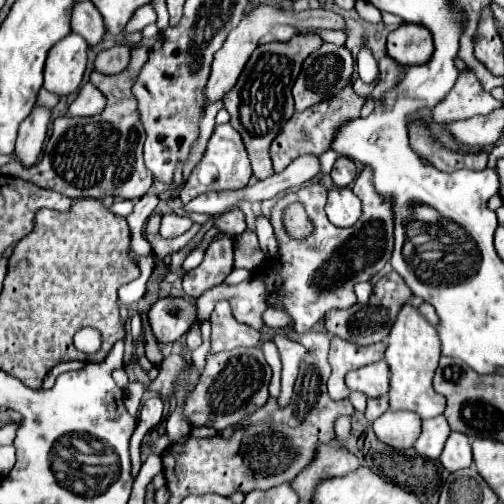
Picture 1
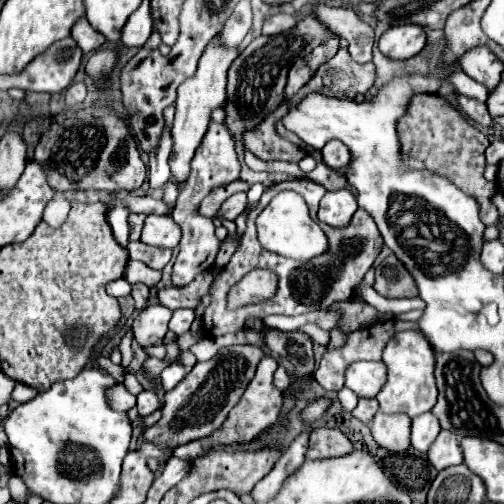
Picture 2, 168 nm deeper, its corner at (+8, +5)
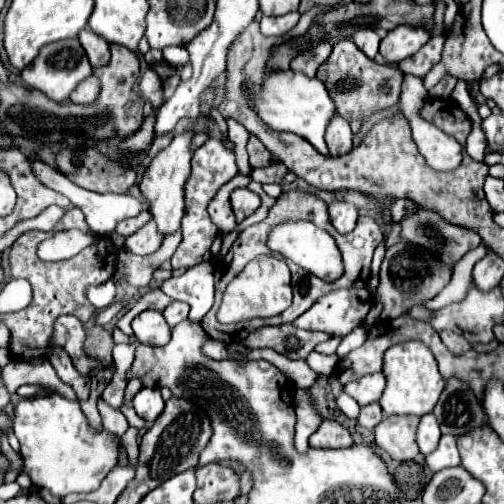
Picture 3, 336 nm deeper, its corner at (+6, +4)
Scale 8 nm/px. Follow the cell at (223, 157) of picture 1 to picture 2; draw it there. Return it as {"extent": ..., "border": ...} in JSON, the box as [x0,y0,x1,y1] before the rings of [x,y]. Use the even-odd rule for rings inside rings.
{"extent":[172,122,240,286],"border":[[[210,122],[208,132],[202,138],[202,144],[198,146],[198,150],[196,150],[196,154],[192,158],[190,178],[180,188],[176,208],[172,212],[172,218],[182,226],[180,254],[178,254],[176,262],[174,262],[174,272],[172,272],[174,286],[186,286],[198,274],[202,274],[202,272],[206,272],[206,270],[210,270],[214,266],[214,260],[216,260],[216,254],[218,254],[218,248],[220,248],[220,240],[216,238],[216,227],[213,219],[198,214],[198,204],[202,202],[202,198],[208,196],[208,192],[212,188],[226,186],[226,184],[234,182],[234,180],[238,180],[240,162],[238,162],[234,146],[236,146],[236,142],[234,142],[232,134],[228,132],[228,128],[224,124]]]}

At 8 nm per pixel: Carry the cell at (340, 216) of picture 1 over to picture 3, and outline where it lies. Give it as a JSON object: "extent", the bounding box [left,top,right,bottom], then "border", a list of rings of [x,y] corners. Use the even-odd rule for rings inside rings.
{"extent":[328,201,358,233],"border":[[[332,201],[328,205],[330,221],[338,233],[350,233],[358,221],[358,209],[348,201]]]}

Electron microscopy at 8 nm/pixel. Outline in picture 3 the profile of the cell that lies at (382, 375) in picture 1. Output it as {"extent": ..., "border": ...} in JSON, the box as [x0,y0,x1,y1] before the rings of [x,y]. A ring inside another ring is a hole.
{"extent":[344,373,386,405],"border":[[[370,373],[358,381],[352,381],[348,385],[344,385],[344,391],[358,401],[358,405],[368,405],[380,399],[382,391],[386,385],[386,377],[384,373]]]}

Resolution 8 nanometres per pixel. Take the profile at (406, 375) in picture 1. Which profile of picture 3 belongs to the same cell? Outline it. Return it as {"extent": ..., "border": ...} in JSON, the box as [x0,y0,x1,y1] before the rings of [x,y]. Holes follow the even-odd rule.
{"extent":[380,341,444,415],"border":[[[406,341],[390,347],[384,355],[384,375],[386,375],[386,389],[380,397],[380,407],[386,415],[426,415],[438,403],[440,393],[444,391],[444,379],[438,373],[438,365],[434,355],[426,345],[418,341]]]}

